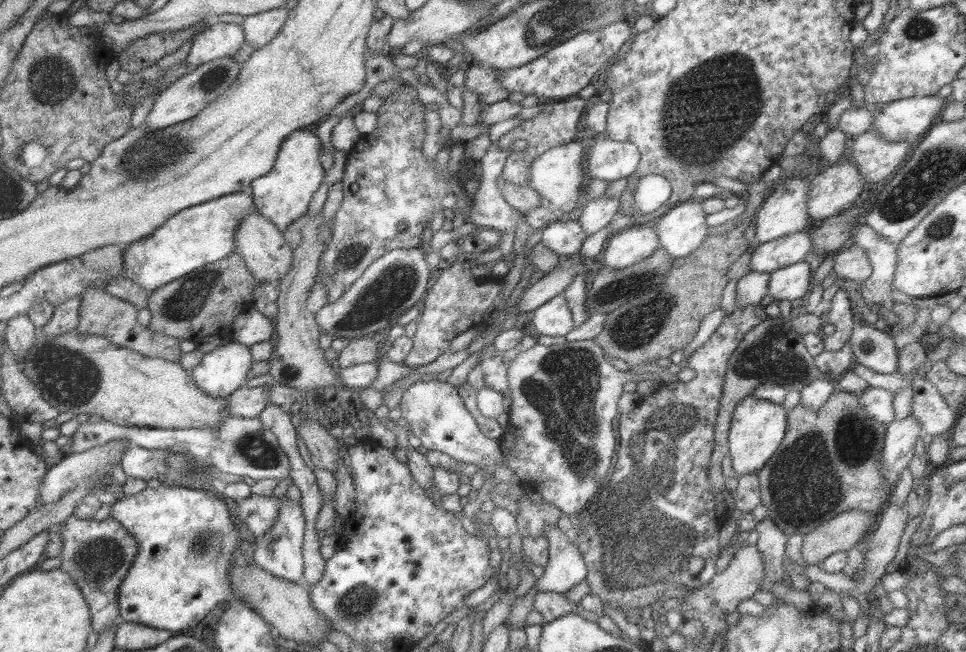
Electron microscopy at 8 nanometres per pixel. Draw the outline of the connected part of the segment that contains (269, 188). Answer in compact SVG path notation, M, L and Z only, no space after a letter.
M297 129L280 142L278 153L267 174L251 181L250 194L254 208L279 230L283 231L308 207L313 193L324 179L325 170L320 163L322 146L317 135L309 130Z

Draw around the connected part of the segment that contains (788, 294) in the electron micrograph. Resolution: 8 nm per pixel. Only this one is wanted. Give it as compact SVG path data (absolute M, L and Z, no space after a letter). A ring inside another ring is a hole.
M799 261L769 273L767 294L777 300L797 300L811 289L811 270L805 261Z

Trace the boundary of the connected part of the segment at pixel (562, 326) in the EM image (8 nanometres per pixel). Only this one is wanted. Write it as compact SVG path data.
M556 294L524 318L527 329L537 336L565 337L573 329L564 294Z

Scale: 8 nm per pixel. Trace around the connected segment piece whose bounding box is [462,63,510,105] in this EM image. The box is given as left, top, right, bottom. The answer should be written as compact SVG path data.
M473 63L465 71L465 82L462 86L477 93L481 104L499 102L509 96L510 92L500 85L496 69L486 69Z

